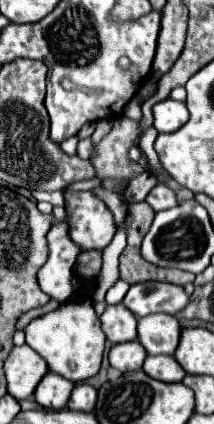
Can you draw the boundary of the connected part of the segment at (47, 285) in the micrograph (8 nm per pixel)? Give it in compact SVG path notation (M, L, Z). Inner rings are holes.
M60 223L48 233L50 257L46 265L38 273L38 283L46 295L56 299L58 303L66 303L74 297L72 291L72 267L80 253L78 245L74 245L68 237L68 223Z

